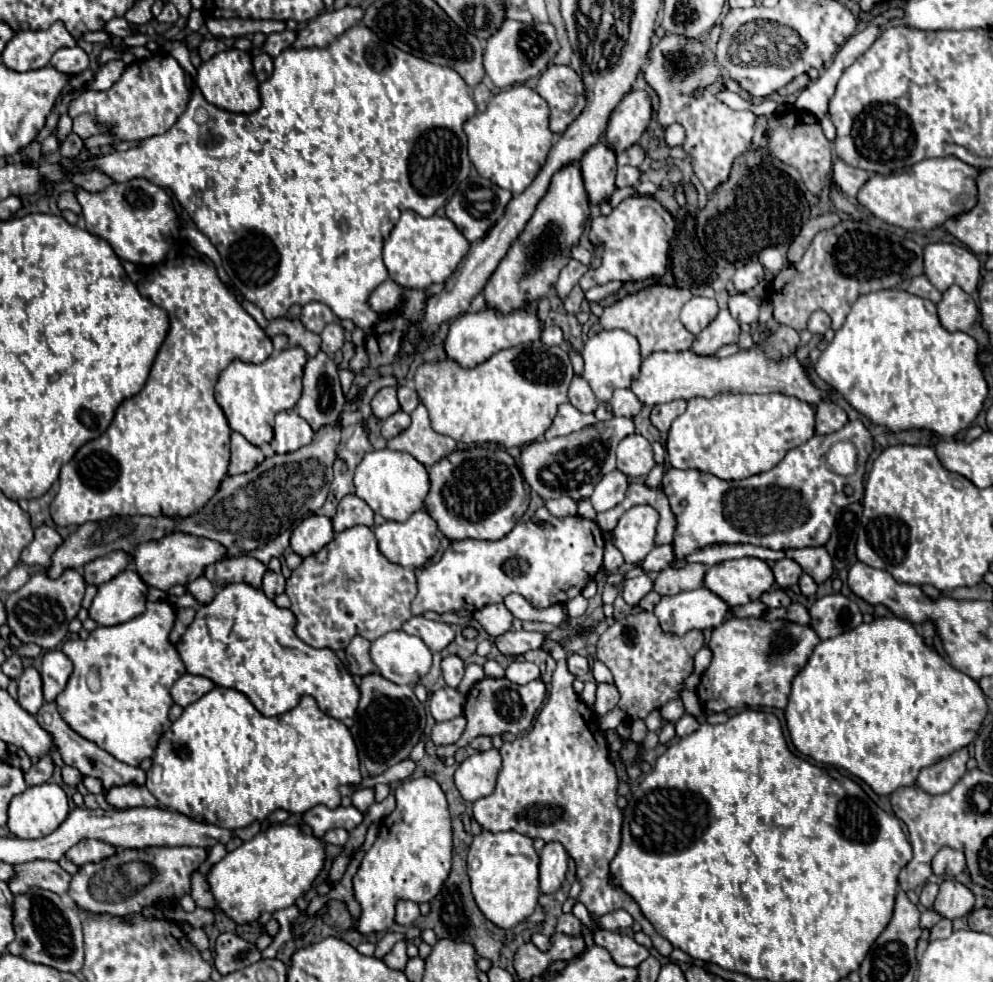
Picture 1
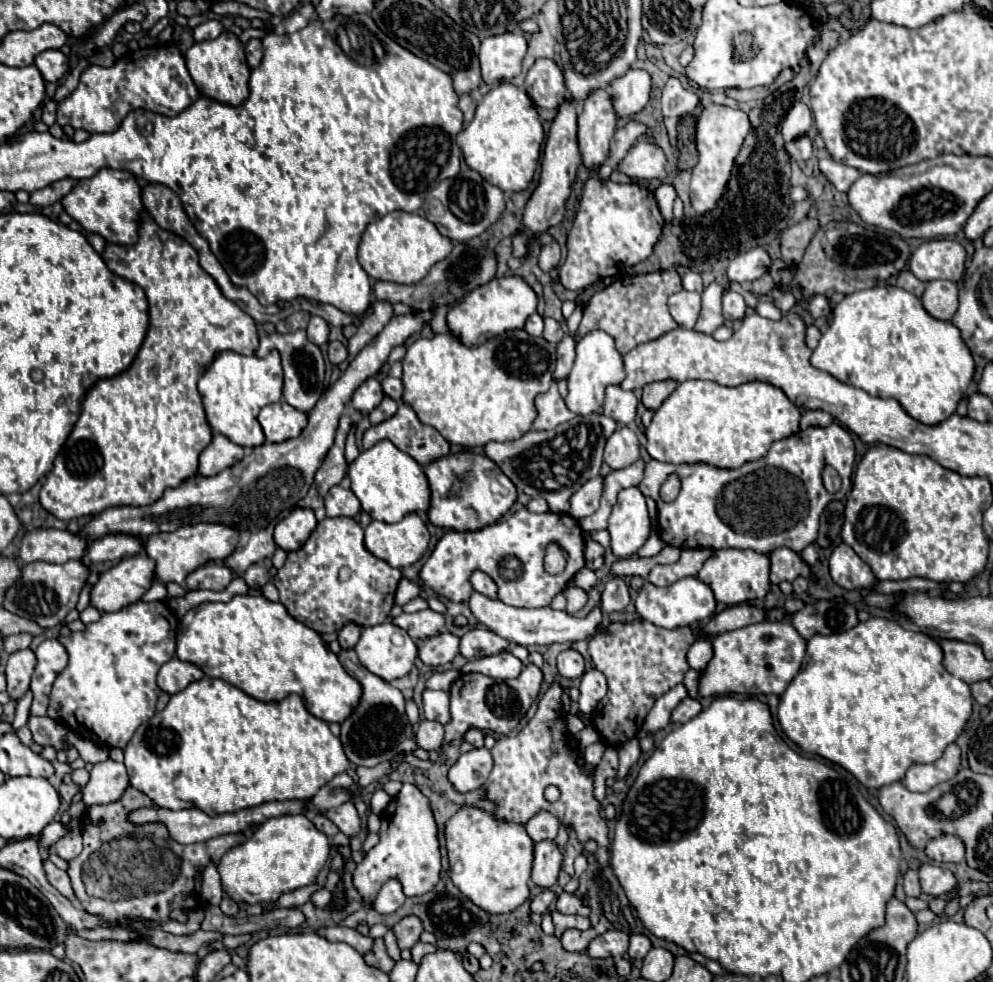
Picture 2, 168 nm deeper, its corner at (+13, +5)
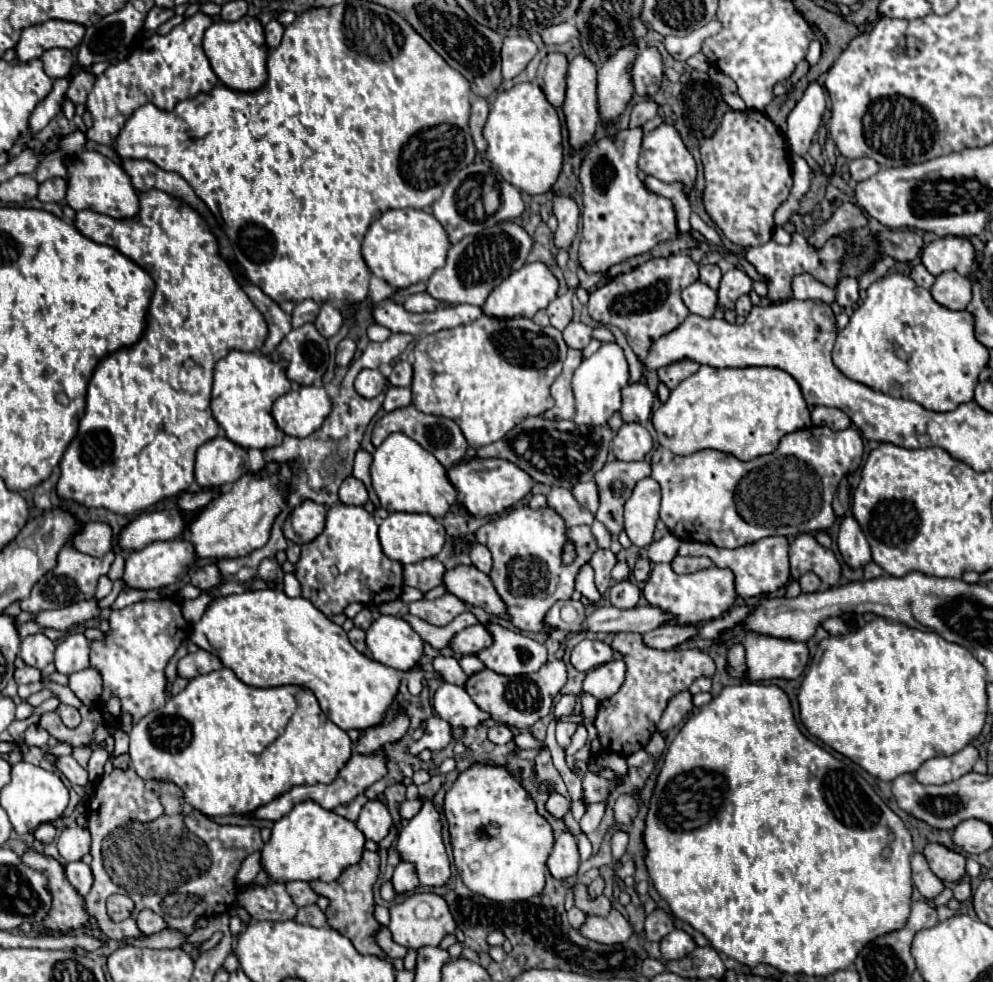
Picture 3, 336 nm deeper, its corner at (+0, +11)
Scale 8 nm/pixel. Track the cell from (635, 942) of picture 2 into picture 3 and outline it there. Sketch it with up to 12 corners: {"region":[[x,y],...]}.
{"region":[[661,909],[645,919],[647,941],[661,941],[673,921]]}

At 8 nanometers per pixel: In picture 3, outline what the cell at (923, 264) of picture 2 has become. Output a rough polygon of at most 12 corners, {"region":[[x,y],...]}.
{"region":[[941,237],[923,247],[935,277],[969,275],[975,247],[965,237]]}

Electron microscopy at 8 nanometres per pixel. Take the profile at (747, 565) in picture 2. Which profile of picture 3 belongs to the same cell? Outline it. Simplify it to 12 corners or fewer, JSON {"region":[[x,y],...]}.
{"region":[[785,537],[739,549],[682,541],[681,556],[709,557],[735,573],[749,599],[789,583]]}

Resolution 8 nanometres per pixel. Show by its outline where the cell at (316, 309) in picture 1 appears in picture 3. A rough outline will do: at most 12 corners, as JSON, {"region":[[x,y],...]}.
{"region":[[311,299],[293,309],[293,327],[313,323],[319,305]]}

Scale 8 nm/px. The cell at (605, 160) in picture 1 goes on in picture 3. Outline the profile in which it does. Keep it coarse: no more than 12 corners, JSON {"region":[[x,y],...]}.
{"region":[[623,47],[599,67],[603,125],[617,121],[633,97],[637,51]]}

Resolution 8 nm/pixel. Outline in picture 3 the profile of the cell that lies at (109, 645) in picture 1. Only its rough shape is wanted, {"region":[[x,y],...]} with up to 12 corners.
{"region":[[175,599],[113,611],[91,667],[133,725],[167,703],[187,635]]}

